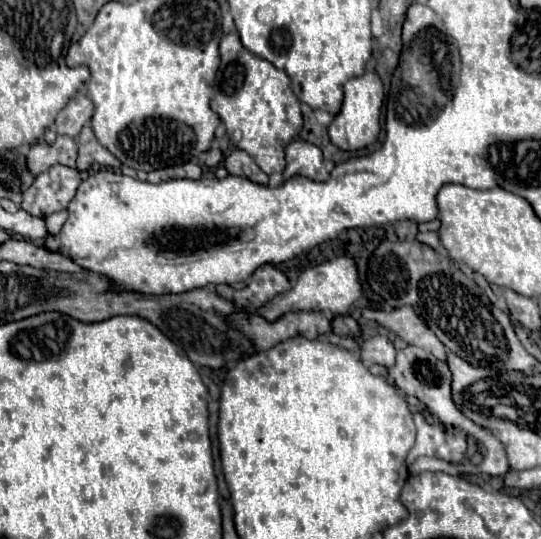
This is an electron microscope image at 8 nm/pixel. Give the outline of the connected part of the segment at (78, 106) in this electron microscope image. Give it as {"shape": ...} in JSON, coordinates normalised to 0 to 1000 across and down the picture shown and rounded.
{"shape":[[[140,173],[104,217],[107,247],[111,250],[126,250],[126,254],[144,254],[148,239],[159,228],[166,228],[170,210],[174,210],[170,187],[155,173]]]}

